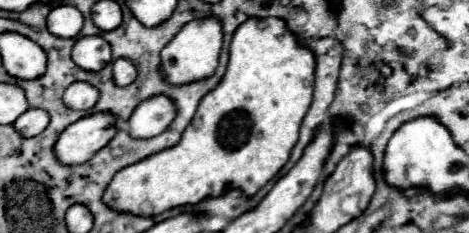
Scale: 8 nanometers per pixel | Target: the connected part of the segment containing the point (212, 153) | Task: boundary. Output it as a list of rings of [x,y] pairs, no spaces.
[[[248,18],[234,32],[230,62],[220,86],[202,98],[180,142],[168,150],[160,150],[160,154],[152,154],[152,158],[144,158],[144,162],[136,162],[120,170],[106,188],[104,202],[118,212],[156,216],[174,206],[196,204],[206,196],[220,196],[230,188],[240,188],[248,196],[256,194],[280,172],[298,142],[302,118],[312,104],[314,72],[316,58],[312,50],[300,46],[300,40],[292,34],[292,30],[288,30],[282,18]]]

